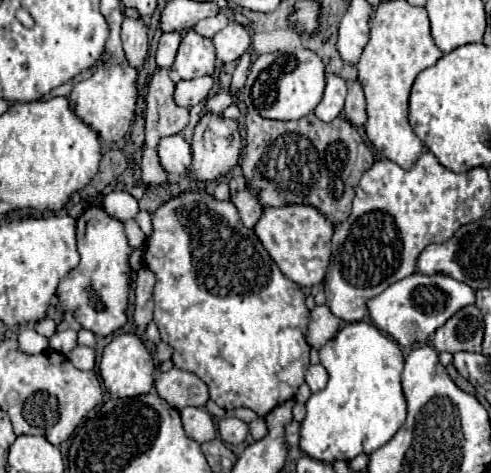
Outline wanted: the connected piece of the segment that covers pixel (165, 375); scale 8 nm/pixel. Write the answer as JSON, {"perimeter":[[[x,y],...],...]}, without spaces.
{"perimeter":[[[179,368],[161,372],[155,380],[155,390],[169,406],[177,410],[183,410],[187,406],[205,406],[209,400],[205,382],[199,376],[193,376],[193,372]]]}

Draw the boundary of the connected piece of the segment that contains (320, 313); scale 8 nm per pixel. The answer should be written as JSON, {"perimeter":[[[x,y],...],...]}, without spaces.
{"perimeter":[[[315,306],[309,316],[309,326],[307,326],[307,342],[311,348],[319,350],[327,340],[331,340],[337,330],[339,330],[339,320],[329,312],[329,308]]]}

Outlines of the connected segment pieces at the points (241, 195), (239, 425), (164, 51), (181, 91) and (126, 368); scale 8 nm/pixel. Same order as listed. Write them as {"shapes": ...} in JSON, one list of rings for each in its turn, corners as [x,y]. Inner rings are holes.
{"shapes":[[[[243,188],[231,198],[231,202],[237,206],[237,210],[241,214],[241,222],[247,228],[253,228],[263,212],[261,206],[257,204],[257,196],[253,196],[253,192],[249,192],[249,188]]],[[[221,418],[217,424],[219,436],[227,444],[241,444],[249,432],[247,424],[239,418]]],[[[169,32],[169,34],[163,34],[161,36],[159,48],[155,52],[157,68],[171,68],[173,66],[173,60],[175,60],[175,54],[177,54],[177,48],[179,48],[179,42],[181,42],[181,34],[177,34],[177,32]]],[[[203,76],[203,78],[193,78],[193,80],[179,80],[175,84],[175,104],[183,108],[191,108],[199,102],[203,102],[213,88],[213,78]]],[[[119,334],[115,336],[103,350],[101,364],[99,364],[99,374],[103,380],[103,386],[111,396],[119,398],[129,398],[129,396],[139,396],[145,394],[153,388],[153,358],[145,344],[135,336],[135,334]]]]}

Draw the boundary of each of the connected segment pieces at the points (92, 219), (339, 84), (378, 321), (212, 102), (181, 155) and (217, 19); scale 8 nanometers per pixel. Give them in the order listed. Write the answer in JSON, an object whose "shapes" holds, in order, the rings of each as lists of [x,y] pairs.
{"shapes":[[[[87,206],[83,210],[83,214],[77,218],[77,248],[81,254],[81,262],[59,282],[55,306],[61,312],[71,312],[75,316],[75,320],[81,324],[81,328],[91,330],[95,336],[105,338],[127,322],[125,308],[127,308],[127,298],[129,298],[129,290],[131,290],[129,256],[133,250],[127,244],[123,222],[119,222],[117,218],[111,218],[101,206]]],[[[327,74],[325,82],[327,82],[325,94],[323,94],[323,100],[315,108],[315,116],[323,122],[331,122],[343,112],[347,82],[343,78],[339,78],[337,74]]],[[[419,272],[391,284],[387,290],[383,290],[379,296],[367,300],[367,310],[373,320],[373,324],[395,338],[401,346],[413,346],[413,344],[427,344],[429,336],[453,316],[459,308],[475,304],[475,292],[451,276],[421,276]]],[[[223,90],[223,92],[215,94],[213,98],[209,98],[209,100],[205,102],[205,108],[207,108],[211,114],[221,114],[229,104],[233,104],[231,94],[229,94],[229,90]]],[[[173,134],[173,136],[165,136],[159,140],[157,144],[157,156],[159,162],[163,166],[163,170],[169,174],[181,174],[187,170],[187,166],[191,166],[193,154],[189,144],[183,140],[181,134]]],[[[219,12],[217,16],[211,16],[211,18],[203,18],[203,20],[199,20],[199,22],[195,24],[193,30],[195,30],[197,34],[205,36],[205,38],[213,38],[221,28],[225,28],[227,22],[229,22],[227,16]]]]}

